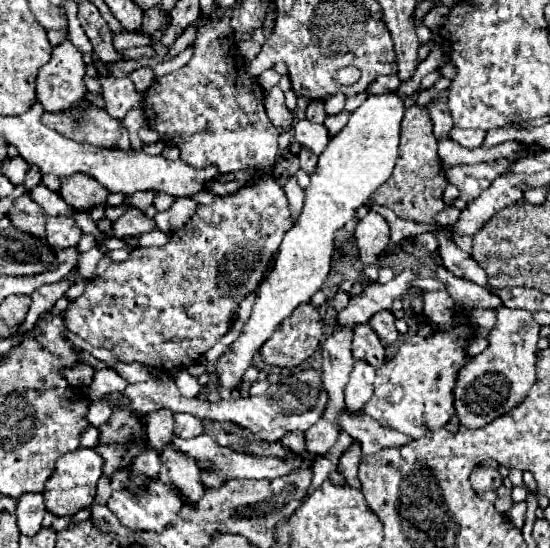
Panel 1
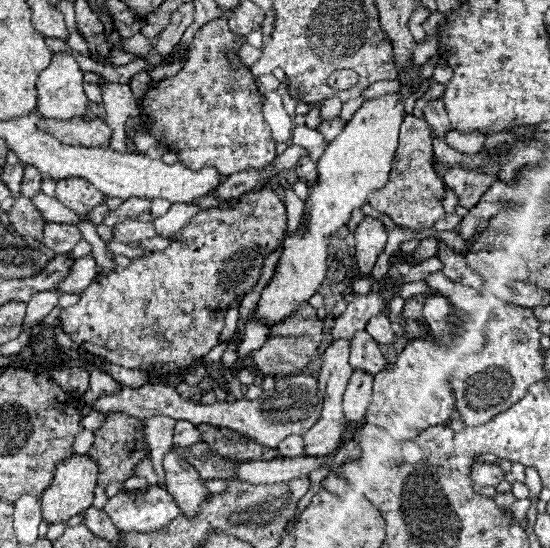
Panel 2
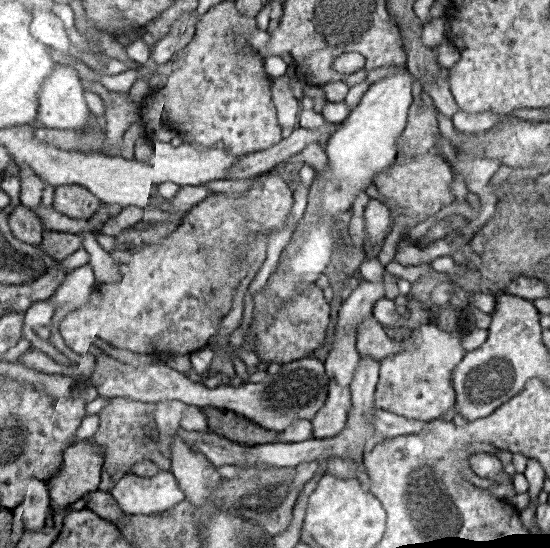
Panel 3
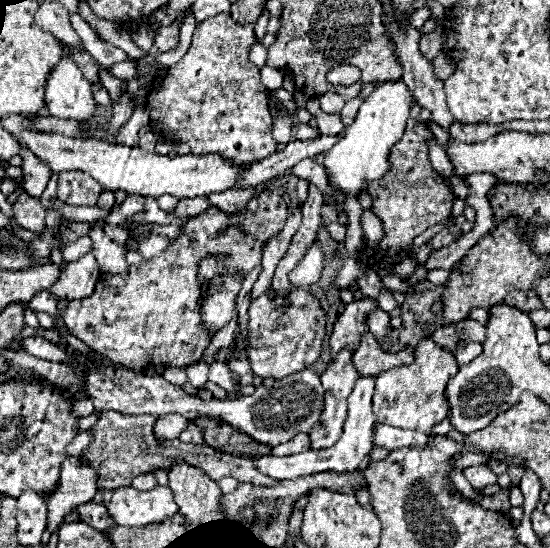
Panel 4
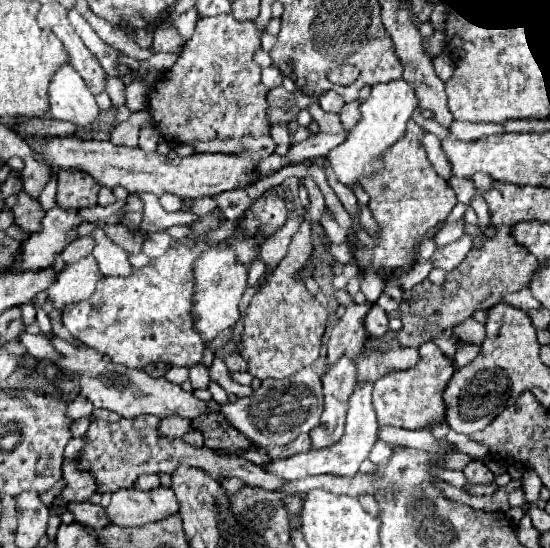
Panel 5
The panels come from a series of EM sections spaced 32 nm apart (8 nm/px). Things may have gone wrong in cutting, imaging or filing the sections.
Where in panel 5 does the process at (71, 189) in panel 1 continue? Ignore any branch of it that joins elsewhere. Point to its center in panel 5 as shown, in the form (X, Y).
(75, 190)

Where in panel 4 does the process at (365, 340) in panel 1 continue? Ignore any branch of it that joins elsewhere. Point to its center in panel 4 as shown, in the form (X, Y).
(370, 360)

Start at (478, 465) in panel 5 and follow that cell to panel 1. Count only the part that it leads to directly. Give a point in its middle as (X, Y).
(484, 479)

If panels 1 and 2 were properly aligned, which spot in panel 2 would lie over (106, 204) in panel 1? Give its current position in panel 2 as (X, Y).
(103, 209)

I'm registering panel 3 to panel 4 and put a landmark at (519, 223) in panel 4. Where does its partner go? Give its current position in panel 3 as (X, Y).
(523, 211)

